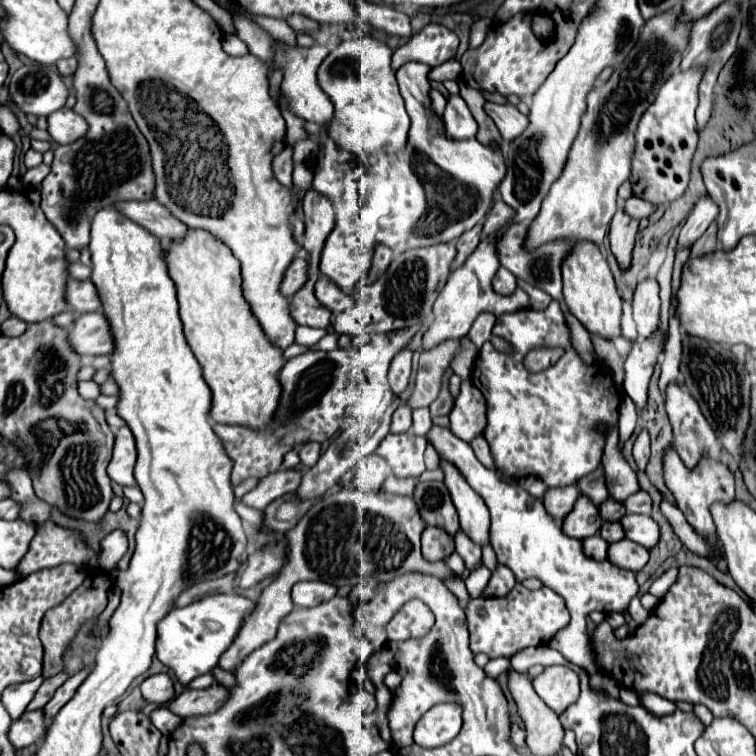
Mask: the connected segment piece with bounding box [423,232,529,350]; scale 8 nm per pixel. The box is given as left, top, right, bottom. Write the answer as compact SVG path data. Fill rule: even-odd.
M497 232L481 238L481 244L473 250L473 256L469 256L469 260L465 260L465 264L461 268L453 270L453 274L449 276L445 288L441 290L441 294L433 306L435 320L433 320L431 328L427 330L427 334L423 336L423 350L439 344L441 340L463 338L469 332L477 314L481 314L481 312L491 312L495 316L501 316L507 312L529 308L529 296L521 288L517 288L511 296L501 296L493 290L491 280L501 266L497 260L497 252L493 252L493 240L497 240Z

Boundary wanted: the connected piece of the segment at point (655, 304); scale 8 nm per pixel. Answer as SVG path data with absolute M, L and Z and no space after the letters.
M643 280L637 286L635 296L633 296L633 320L637 324L637 332L639 332L641 338L653 336L653 330L659 328L659 306L661 306L661 300L659 300L659 284L657 284L657 280Z

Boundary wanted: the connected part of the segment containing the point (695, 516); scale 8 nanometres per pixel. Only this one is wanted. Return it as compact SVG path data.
M671 448L669 452L665 452L665 482L669 486L669 490L675 494L677 500L677 508L685 514L687 522L693 526L693 530L705 538L705 542L709 544L713 558L723 558L723 548L719 544L717 538L717 530L711 518L711 504L721 502L721 504L729 504L735 498L735 488L733 488L733 474L729 472L729 468L721 462L715 460L701 460L697 468L689 470L685 468L685 464L681 464L681 458L677 456L677 452Z

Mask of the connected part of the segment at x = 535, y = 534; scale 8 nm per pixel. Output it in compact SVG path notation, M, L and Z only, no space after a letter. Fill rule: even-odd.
M433 424L427 434L427 440L437 450L439 458L453 464L461 472L461 476L465 476L467 484L485 500L491 512L491 546L497 554L499 564L507 566L513 572L517 582L523 582L525 578L539 578L545 586L549 586L551 590L555 590L565 598L565 604L571 612L571 622L569 626L565 626L563 632L553 636L549 646L559 650L571 664L577 664L589 670L591 674L597 670L601 676L607 676L595 664L591 636L587 632L587 616L593 610L621 612L626 623L629 624L629 634L633 634L638 624L631 620L627 608L631 598L637 594L635 574L617 568L607 560L603 562L589 560L589 556L585 556L581 550L581 542L561 532L561 524L555 522L555 518L551 518L545 512L545 506L539 498L533 498L521 486L505 484L497 476L497 472L485 468L473 454L473 448L467 442L453 436L449 428L441 428Z

